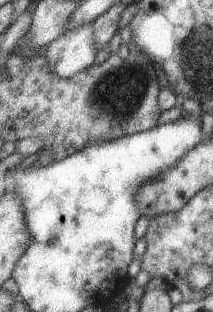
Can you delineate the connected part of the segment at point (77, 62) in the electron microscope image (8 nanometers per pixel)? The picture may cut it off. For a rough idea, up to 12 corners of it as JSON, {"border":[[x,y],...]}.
{"border":[[93,23],[64,32],[45,58],[59,78],[95,64]]}

